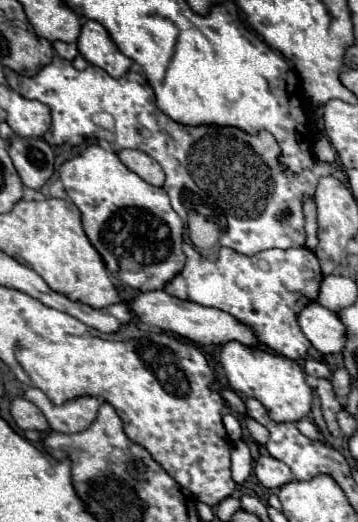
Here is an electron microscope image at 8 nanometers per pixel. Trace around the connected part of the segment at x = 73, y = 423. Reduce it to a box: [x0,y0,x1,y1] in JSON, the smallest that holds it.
[23,386,99,434]

